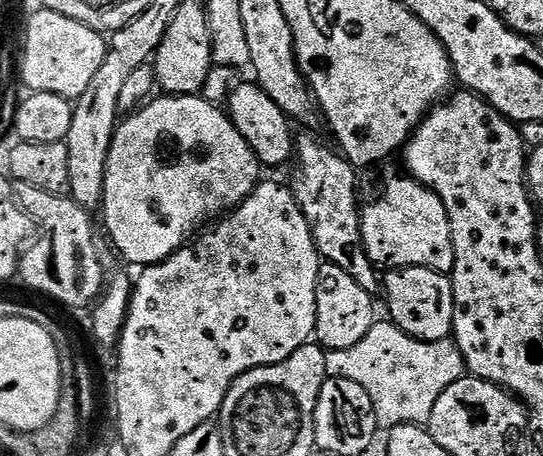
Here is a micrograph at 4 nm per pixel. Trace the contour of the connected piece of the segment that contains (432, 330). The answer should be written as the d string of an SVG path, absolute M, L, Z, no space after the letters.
M416 266L410 268L406 276L397 272L389 281L384 281L384 291L389 291L388 319L416 340L424 340L427 344L448 341L453 335L455 314L452 279L437 271L422 270Z

